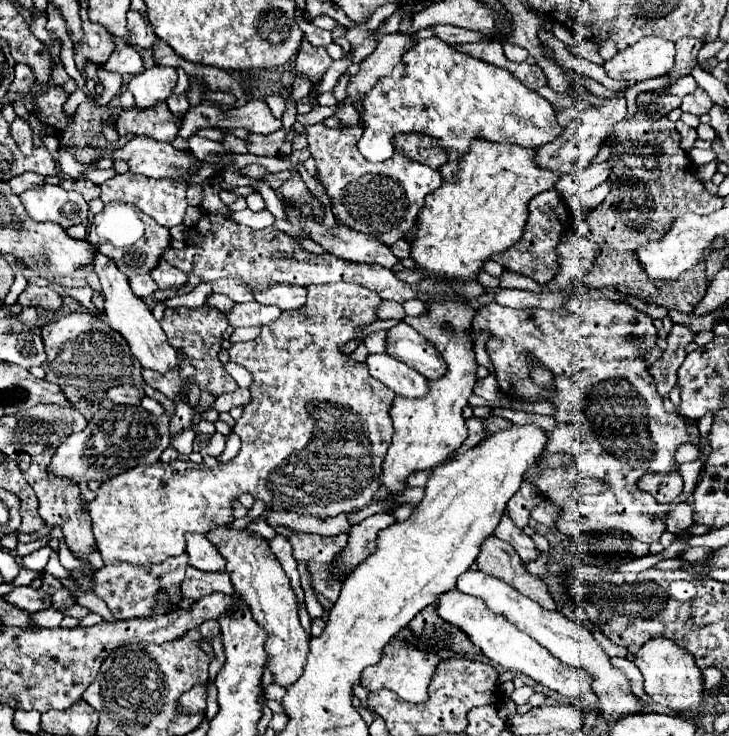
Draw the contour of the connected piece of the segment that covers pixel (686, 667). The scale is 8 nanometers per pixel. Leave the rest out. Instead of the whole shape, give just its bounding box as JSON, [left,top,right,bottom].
[634,638,706,712]

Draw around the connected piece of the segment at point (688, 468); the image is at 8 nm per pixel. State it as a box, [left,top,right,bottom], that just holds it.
[678,456,704,502]

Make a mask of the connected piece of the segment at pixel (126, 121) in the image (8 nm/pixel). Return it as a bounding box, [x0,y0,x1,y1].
[114,104,180,142]

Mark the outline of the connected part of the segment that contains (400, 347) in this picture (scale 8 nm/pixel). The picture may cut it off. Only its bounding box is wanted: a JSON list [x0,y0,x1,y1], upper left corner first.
[386,322,446,380]

